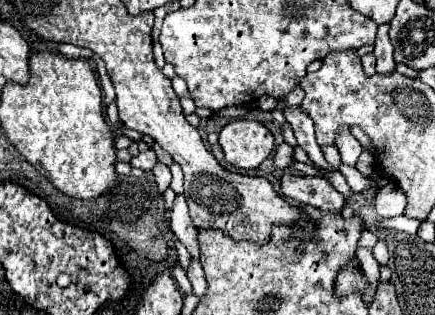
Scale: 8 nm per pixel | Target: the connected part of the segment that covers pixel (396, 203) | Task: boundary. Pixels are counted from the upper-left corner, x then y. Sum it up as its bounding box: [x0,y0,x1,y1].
[374,185,406,217]

